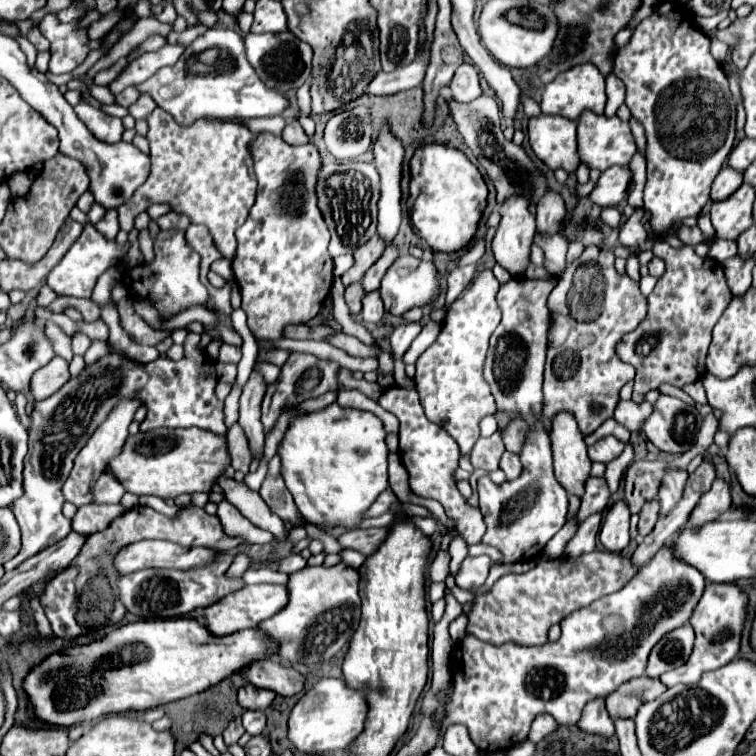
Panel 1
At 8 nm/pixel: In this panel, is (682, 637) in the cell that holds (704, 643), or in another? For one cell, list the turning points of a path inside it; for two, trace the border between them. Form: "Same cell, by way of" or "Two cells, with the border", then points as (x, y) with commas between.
Two cells, with the border (659, 679), (661, 674), (685, 664), (689, 656), (691, 656), (695, 643), (695, 631), (689, 623)

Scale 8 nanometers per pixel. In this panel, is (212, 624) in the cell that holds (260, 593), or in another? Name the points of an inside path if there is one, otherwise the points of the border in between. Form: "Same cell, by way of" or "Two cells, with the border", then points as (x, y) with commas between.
Same cell, by way of (221, 618)

